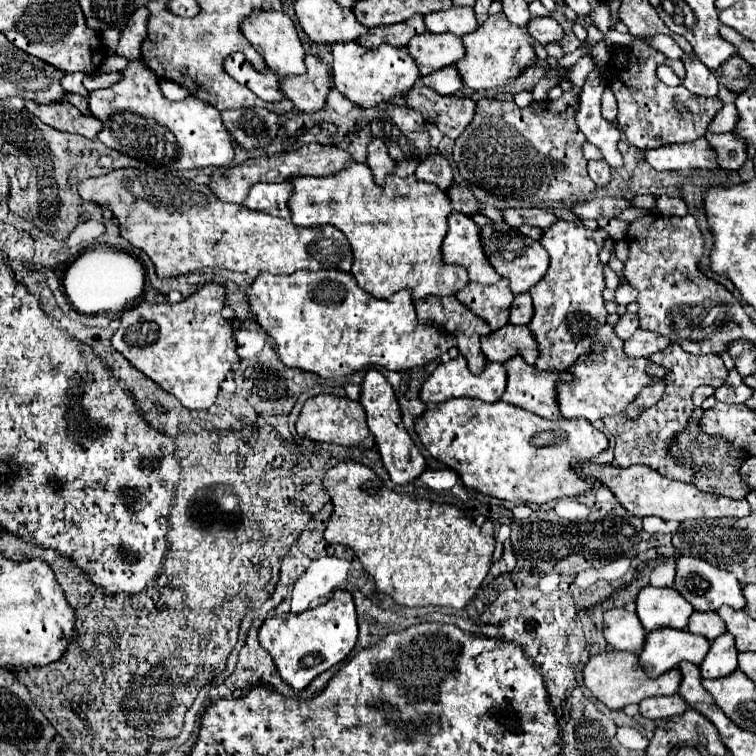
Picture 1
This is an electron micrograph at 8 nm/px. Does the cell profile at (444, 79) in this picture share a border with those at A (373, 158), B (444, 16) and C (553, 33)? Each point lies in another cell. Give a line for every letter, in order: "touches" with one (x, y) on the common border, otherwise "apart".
A: apart
B: apart
C: apart

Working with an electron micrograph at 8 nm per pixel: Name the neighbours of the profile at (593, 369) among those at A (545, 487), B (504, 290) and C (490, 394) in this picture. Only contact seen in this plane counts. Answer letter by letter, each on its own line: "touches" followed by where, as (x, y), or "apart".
A: touches (577, 417)
B: apart
C: apart

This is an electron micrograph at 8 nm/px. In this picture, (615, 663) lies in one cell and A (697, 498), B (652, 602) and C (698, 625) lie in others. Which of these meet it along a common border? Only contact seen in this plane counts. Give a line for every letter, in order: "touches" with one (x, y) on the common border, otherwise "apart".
A: apart
B: apart
C: apart

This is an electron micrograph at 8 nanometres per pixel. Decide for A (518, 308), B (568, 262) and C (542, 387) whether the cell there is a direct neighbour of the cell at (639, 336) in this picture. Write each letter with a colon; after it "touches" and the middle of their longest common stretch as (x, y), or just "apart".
A: apart
B: apart
C: apart

